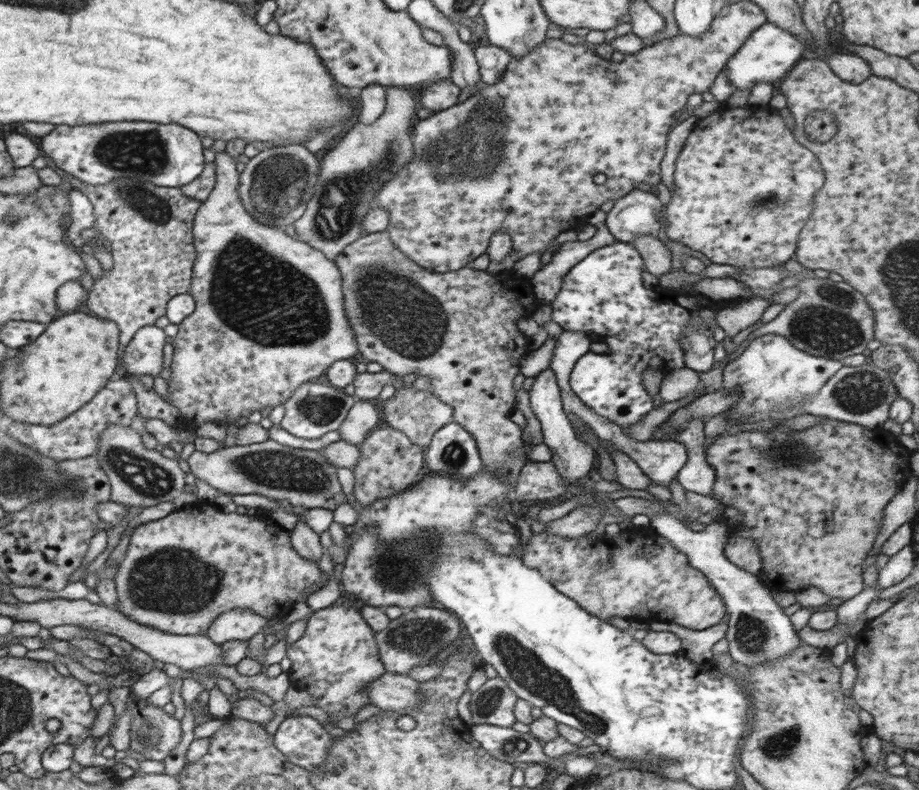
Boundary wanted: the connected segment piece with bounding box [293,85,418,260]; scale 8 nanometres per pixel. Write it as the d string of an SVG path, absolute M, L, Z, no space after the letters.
M389 86L385 91L386 108L372 124L356 123L334 146L320 155L320 178L314 185L314 196L305 212L293 222L298 240L335 260L363 232L363 218L370 212L370 203L385 182L394 178L414 155L414 128L417 124L416 98L403 86Z

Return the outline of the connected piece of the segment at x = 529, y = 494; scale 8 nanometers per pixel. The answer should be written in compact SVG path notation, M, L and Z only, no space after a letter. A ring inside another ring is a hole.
M528 460L522 467L513 496L518 502L525 500L554 500L570 488L570 482L558 474L551 461Z

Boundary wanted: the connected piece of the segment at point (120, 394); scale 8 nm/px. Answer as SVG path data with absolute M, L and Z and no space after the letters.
M129 378L109 382L100 390L86 410L78 410L78 414L70 414L66 422L53 425L26 424L12 421L7 431L9 436L16 438L24 446L33 448L42 456L57 458L58 460L80 459L92 456L100 449L99 441L102 434L110 425L132 426L133 419L137 417L137 395L134 384Z

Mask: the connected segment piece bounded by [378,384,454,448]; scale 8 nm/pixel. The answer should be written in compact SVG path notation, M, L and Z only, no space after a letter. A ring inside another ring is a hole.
M411 384L400 385L392 398L379 402L378 406L382 424L403 432L414 444L423 448L431 443L437 430L453 422L452 407L438 400L438 397L430 390L416 390L411 387Z

